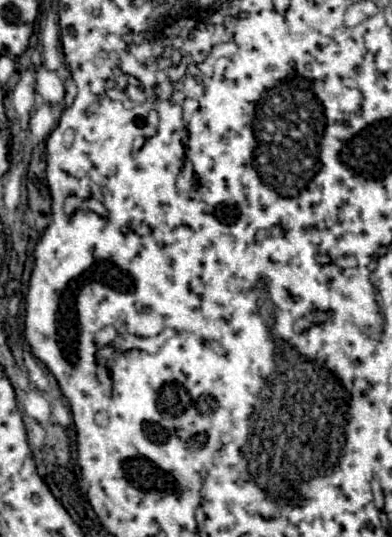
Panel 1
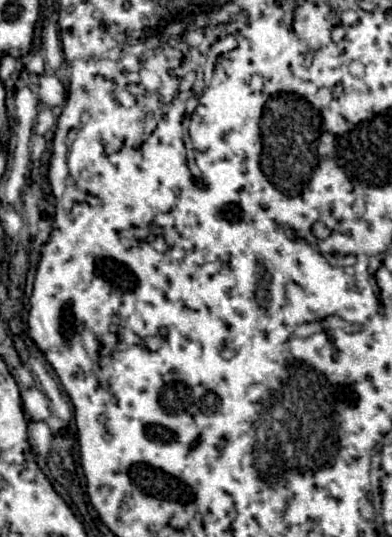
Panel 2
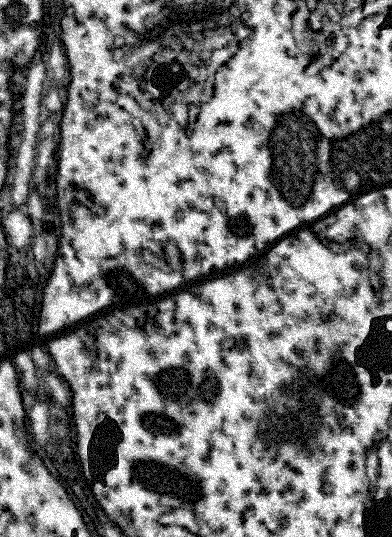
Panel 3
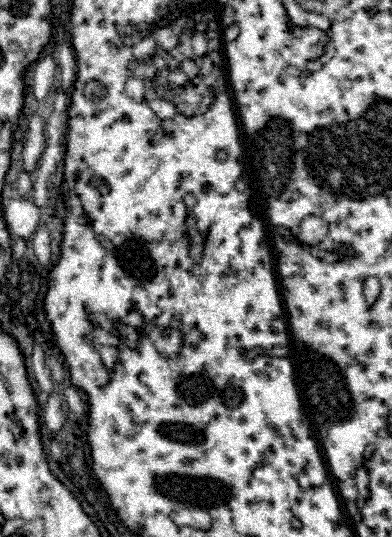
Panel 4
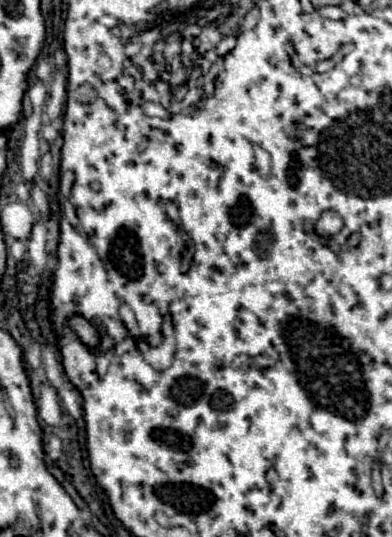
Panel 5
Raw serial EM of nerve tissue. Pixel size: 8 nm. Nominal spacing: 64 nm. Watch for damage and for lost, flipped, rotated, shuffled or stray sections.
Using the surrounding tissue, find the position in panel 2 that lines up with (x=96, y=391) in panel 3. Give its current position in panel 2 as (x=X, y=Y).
(x=101, y=405)

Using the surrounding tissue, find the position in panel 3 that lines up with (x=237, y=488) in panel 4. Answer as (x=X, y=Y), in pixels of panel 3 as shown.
(x=215, y=487)

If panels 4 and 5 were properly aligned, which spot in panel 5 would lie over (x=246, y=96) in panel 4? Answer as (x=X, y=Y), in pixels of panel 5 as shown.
(x=263, y=90)

